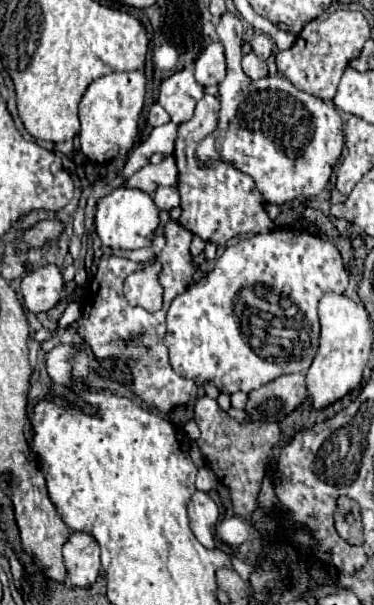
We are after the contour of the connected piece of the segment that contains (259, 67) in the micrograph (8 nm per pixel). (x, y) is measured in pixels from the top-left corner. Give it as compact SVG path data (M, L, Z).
M248 53L246 57L242 57L242 69L250 79L262 79L268 77L268 65L264 59L256 57L254 53Z

